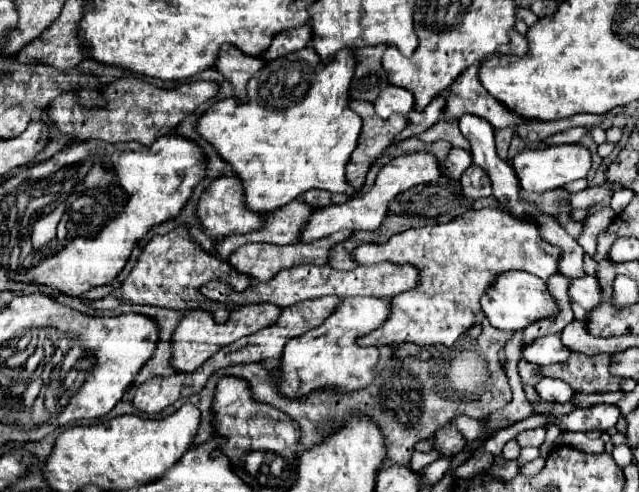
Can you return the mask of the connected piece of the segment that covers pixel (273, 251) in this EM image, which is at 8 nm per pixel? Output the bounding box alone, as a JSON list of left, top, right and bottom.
[229,231,353,281]

